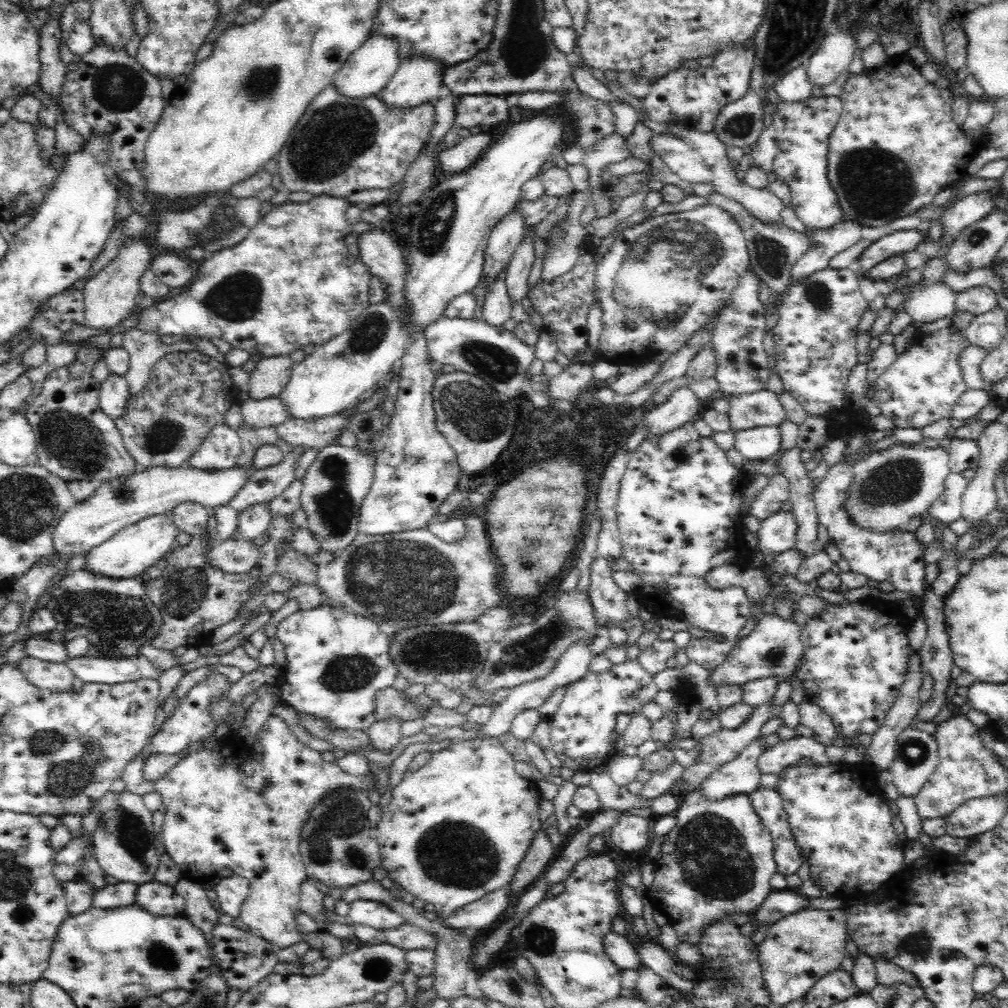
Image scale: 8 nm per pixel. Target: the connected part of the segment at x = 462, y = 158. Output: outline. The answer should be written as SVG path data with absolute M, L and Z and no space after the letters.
M484 132L463 138L458 145L441 150L437 158L440 165L438 169L443 168L445 175L462 173L468 170L491 144L491 135Z

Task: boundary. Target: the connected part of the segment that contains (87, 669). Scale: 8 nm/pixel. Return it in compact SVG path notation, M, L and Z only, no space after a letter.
M144 655L70 657L65 665L82 682L96 684L122 684L144 679L158 680L164 672Z

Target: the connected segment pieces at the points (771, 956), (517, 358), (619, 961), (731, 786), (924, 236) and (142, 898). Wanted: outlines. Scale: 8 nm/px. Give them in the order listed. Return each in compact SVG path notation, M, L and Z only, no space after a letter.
M808 907L771 924L766 937L759 944L760 965L771 1002L784 1006L803 998L820 977L838 970L846 954L846 932L845 907L828 910Z
M440 317L426 328L427 351L438 365L452 365L484 380L505 399L521 394L521 386L527 379L526 372L535 359L532 346L524 344L502 325L490 326L482 319Z
M612 932L607 934L602 942L605 952L611 962L618 967L618 970L637 970L640 968L641 959L631 936L618 935Z
M760 734L756 740L744 747L744 750L730 762L713 772L702 783L701 791L706 800L722 800L734 794L750 794L760 784L760 769L756 762L758 756L767 749L764 736Z
M918 229L899 230L893 234L882 236L868 246L863 254L859 256L859 263L863 270L863 276L873 266L887 258L902 255L908 251L916 250L921 243L930 240L928 231Z
M154 881L139 883L136 886L134 905L156 916L184 916L185 912L182 896L170 886Z

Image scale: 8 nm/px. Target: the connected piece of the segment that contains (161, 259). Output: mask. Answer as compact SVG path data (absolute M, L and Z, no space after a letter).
M165 251L163 255L155 257L149 264L149 269L161 283L166 284L166 286L170 288L184 288L190 285L190 280L192 280L192 276L194 276L194 272L192 272L188 265L188 260L176 252L171 253Z

